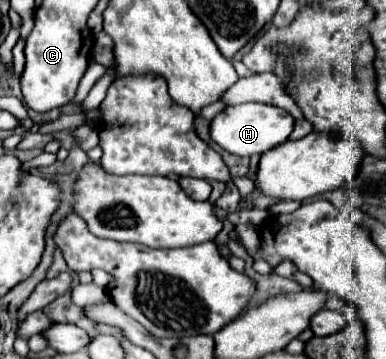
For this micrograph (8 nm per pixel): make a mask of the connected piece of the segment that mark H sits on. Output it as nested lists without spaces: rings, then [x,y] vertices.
[[[240,103],[240,105],[228,105],[226,111],[214,117],[210,135],[228,153],[250,157],[250,155],[262,155],[264,151],[270,151],[272,147],[278,147],[284,141],[288,141],[292,129],[294,129],[294,117],[288,111],[266,103]]]

